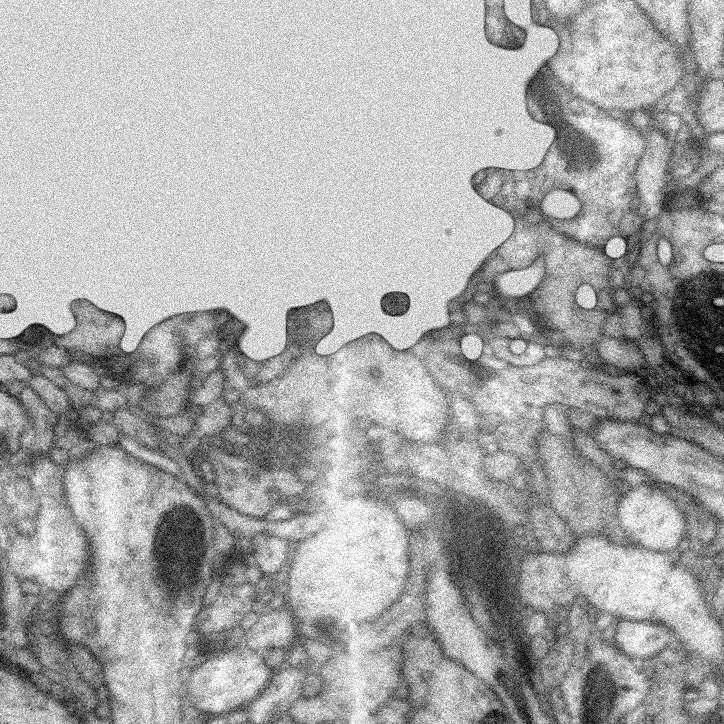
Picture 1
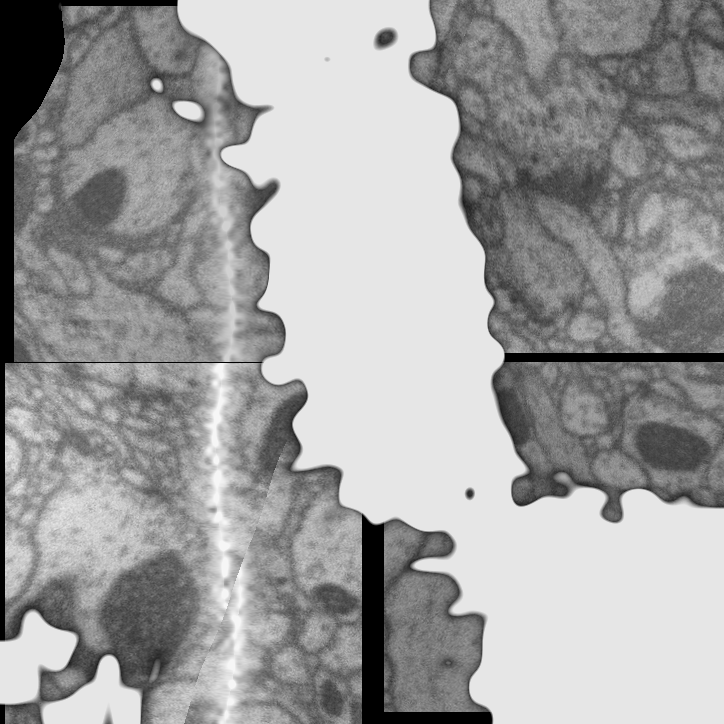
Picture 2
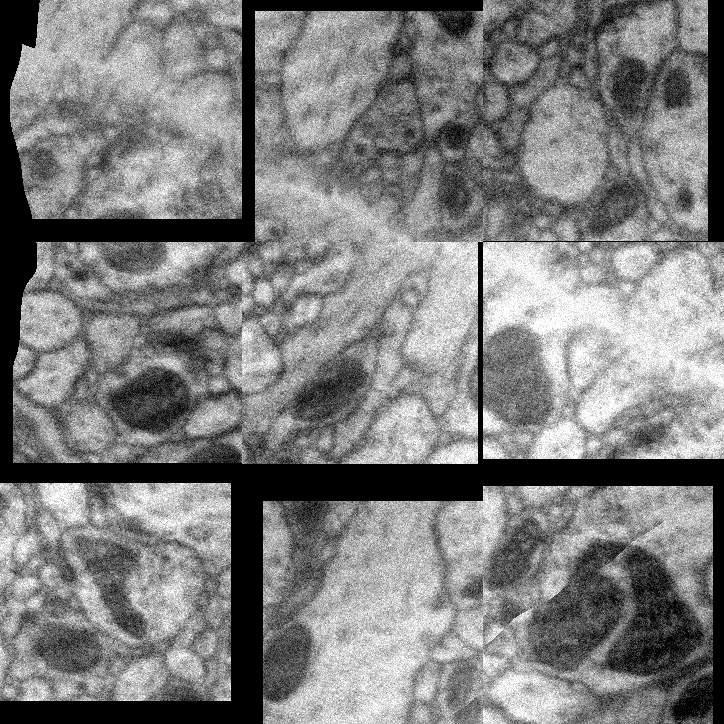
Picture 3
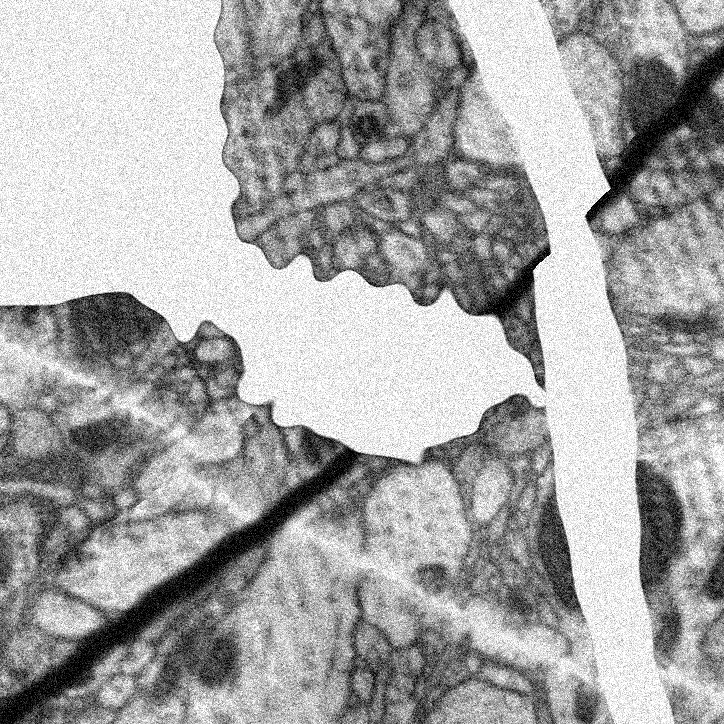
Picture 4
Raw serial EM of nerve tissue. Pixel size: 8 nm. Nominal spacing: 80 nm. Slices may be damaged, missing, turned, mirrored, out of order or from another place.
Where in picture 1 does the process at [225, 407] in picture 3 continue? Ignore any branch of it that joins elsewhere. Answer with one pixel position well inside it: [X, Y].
[653, 520]

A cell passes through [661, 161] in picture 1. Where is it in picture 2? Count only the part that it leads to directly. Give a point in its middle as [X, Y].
[629, 157]

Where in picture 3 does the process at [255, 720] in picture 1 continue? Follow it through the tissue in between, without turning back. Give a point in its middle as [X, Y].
[482, 628]

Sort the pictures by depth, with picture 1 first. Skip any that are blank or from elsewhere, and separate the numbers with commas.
1, 4, 2, 3

